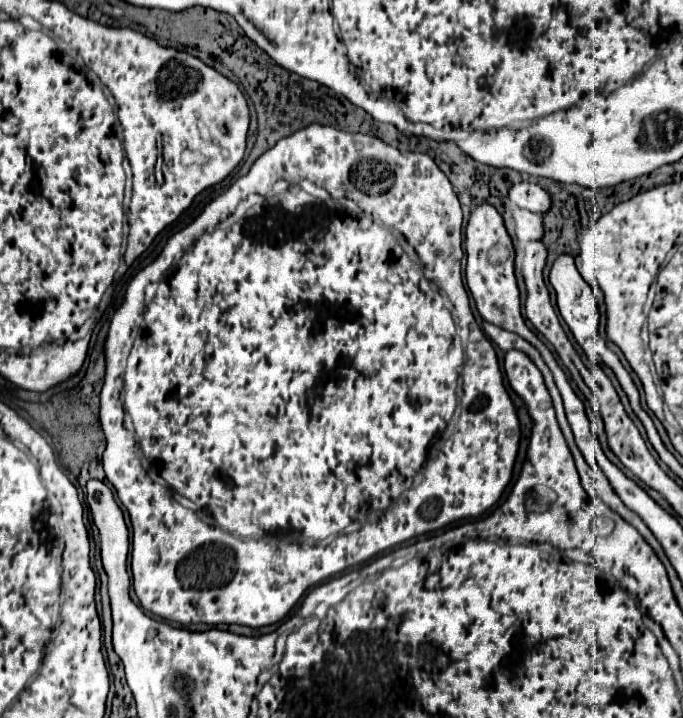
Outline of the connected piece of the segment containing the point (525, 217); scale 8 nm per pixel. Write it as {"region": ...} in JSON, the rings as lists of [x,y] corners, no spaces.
{"region":[[[515,210],[513,212],[515,224],[517,224],[517,238],[521,242],[529,240],[541,240],[543,238],[543,218],[539,214],[527,212],[527,210]]]}

